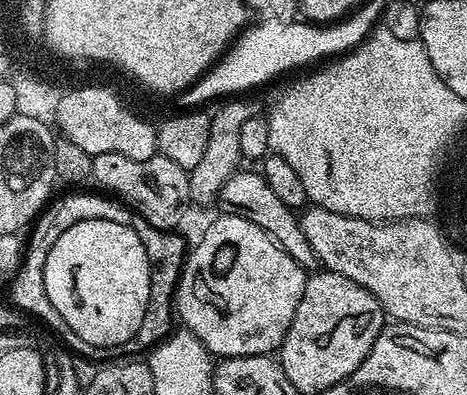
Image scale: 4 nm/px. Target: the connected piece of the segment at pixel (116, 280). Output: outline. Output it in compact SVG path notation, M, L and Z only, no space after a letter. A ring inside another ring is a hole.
M81 221L61 233L59 243L59 307L67 325L95 347L117 349L142 332L142 318L149 313L149 277L151 262L145 245L129 226L115 221Z

